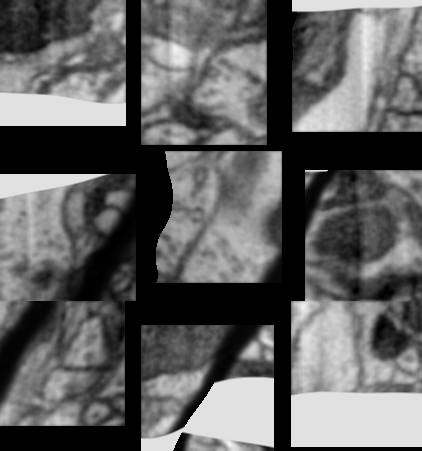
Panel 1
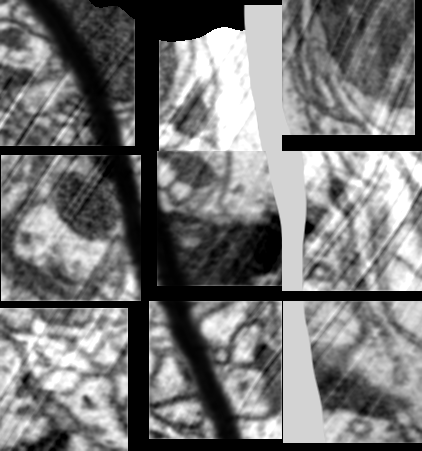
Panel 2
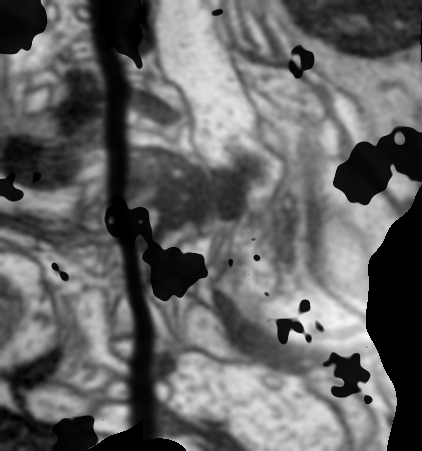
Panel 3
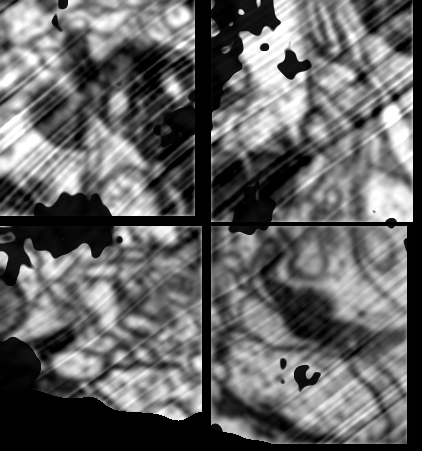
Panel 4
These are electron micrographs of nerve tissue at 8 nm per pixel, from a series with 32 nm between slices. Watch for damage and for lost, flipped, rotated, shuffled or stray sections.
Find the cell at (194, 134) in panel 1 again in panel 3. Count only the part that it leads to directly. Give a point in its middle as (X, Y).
(47, 404)

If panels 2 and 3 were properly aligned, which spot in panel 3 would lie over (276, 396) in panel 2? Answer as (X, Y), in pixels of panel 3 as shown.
(234, 342)

